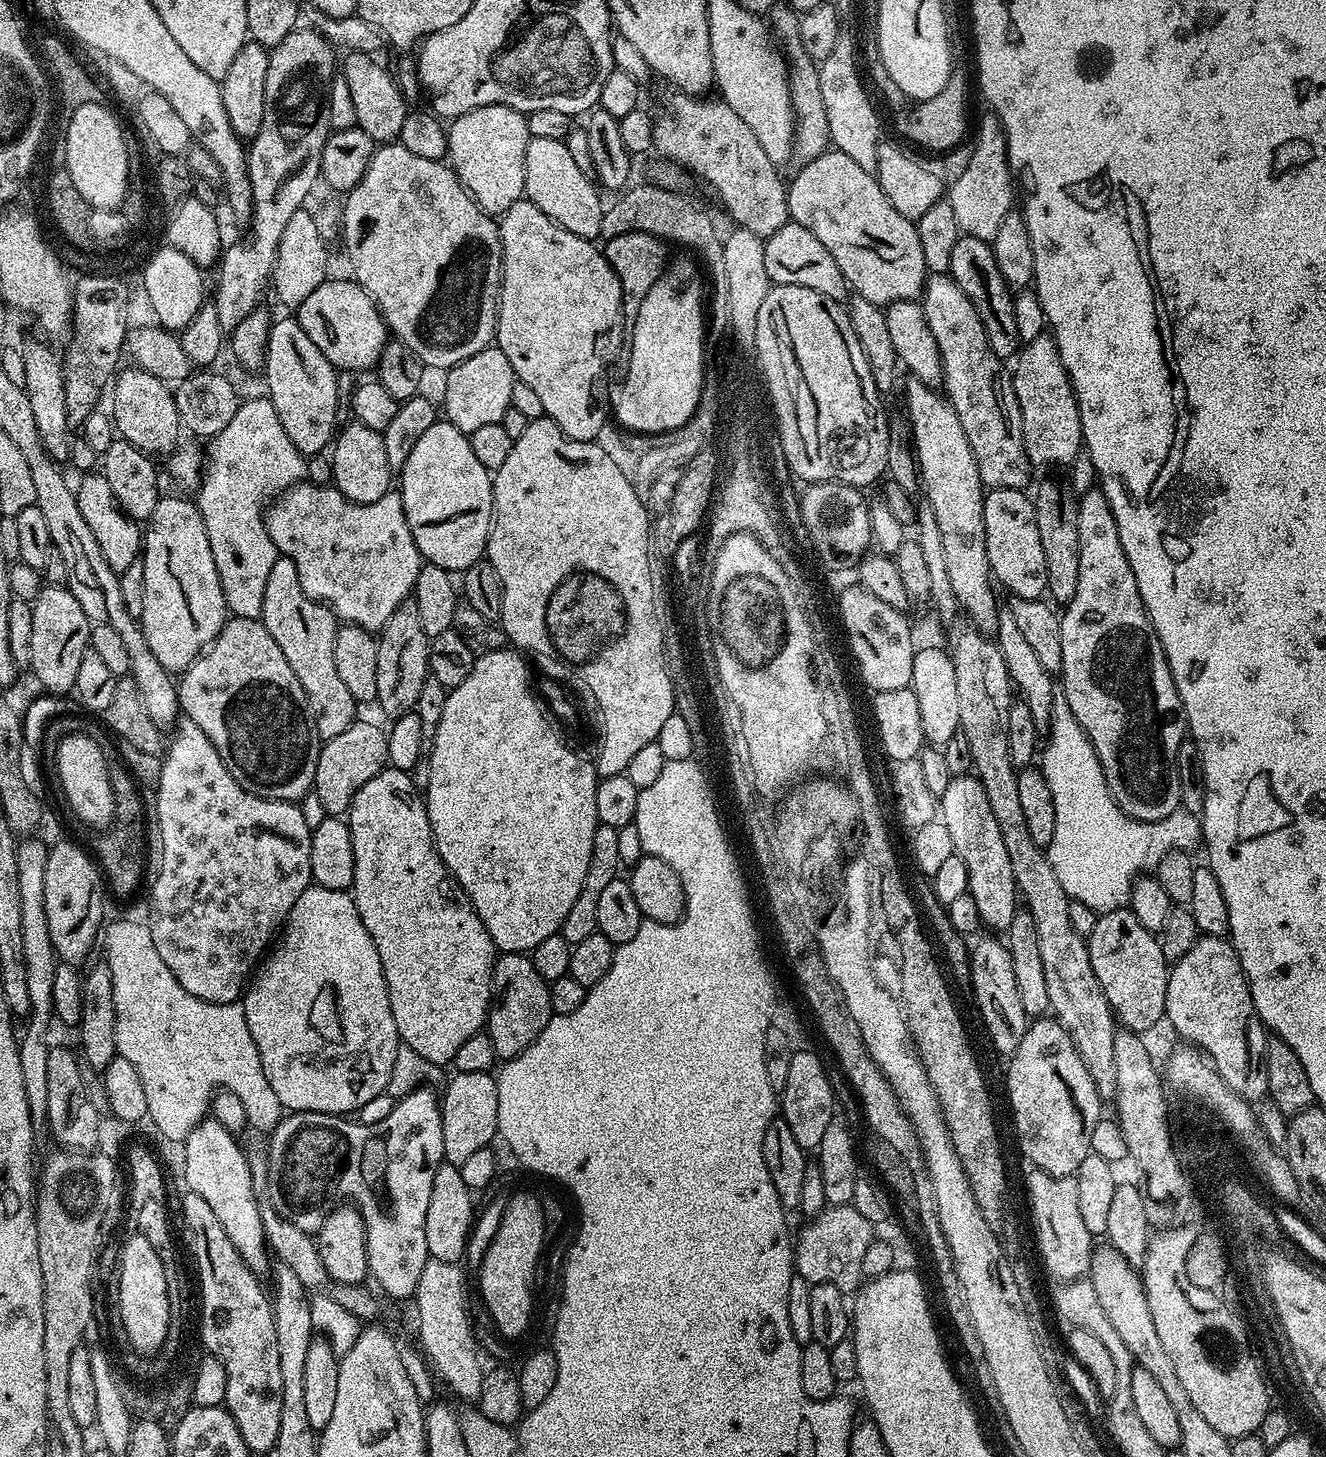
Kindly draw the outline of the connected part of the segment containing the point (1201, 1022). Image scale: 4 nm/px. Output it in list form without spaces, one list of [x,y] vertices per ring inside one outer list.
[[[1201,935],[1194,942],[1194,946],[1171,965],[1164,1015],[1167,1023],[1172,1023],[1173,1030],[1184,1039],[1181,1041],[1199,1048],[1211,1060],[1216,1067],[1216,1073],[1224,1079],[1226,1086],[1230,1086],[1230,1090],[1249,1102],[1260,1102],[1268,1096],[1266,1050],[1269,1037],[1260,1021],[1260,1015],[1254,1010],[1250,986],[1248,979],[1244,977],[1238,954],[1225,937]]]

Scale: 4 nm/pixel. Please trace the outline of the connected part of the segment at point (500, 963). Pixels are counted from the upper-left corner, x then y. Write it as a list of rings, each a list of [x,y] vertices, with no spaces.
[[[505,952],[495,957],[492,966],[492,1002],[488,1005],[486,1031],[501,1061],[513,1060],[542,1034],[552,1019],[549,981],[538,974],[531,955],[522,952]]]

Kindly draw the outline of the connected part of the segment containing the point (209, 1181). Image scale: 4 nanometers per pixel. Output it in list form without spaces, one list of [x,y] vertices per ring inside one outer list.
[[[205,1118],[192,1129],[184,1141],[184,1180],[187,1191],[198,1194],[198,1198],[206,1198],[210,1210],[222,1222],[222,1230],[226,1230],[226,1238],[234,1242],[234,1250],[242,1254],[246,1266],[257,1274],[264,1274],[270,1268],[268,1243],[262,1230],[262,1207],[258,1202],[257,1192],[252,1189],[250,1166],[241,1141],[233,1133],[228,1132],[218,1121]]]

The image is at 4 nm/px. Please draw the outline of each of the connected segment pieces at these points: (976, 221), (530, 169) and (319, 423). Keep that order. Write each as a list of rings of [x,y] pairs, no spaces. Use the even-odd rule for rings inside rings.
[[[987,115],[981,118],[976,128],[970,162],[958,179],[951,181],[946,198],[950,206],[954,206],[961,233],[990,242],[994,234],[998,234],[998,226],[1002,226],[1006,214],[1013,211],[1014,173],[1008,166],[1008,143],[1004,137],[1004,127],[996,115]]]
[[[529,139],[524,167],[524,196],[531,204],[538,206],[542,214],[546,214],[558,226],[570,230],[570,234],[578,234],[578,238],[595,241],[600,236],[606,209],[599,194],[601,195],[593,177],[582,174],[564,140]]]
[[[288,314],[281,320],[280,317],[273,319],[270,338],[266,342],[263,376],[268,383],[267,399],[271,400],[281,422],[279,431],[283,439],[292,442],[305,458],[321,455],[333,443],[338,432],[336,407],[340,404],[342,385],[338,379],[337,368],[328,361],[326,354],[322,354],[322,350],[318,350],[318,346],[314,346],[313,340],[308,337],[306,330],[302,330],[295,315]]]

